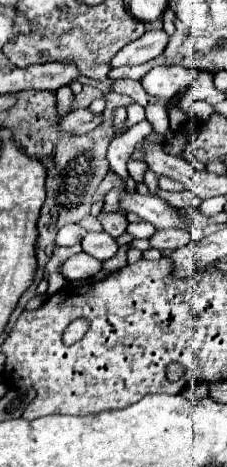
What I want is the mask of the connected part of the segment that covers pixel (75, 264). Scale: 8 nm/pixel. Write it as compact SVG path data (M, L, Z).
M79 253L73 255L71 259L67 259L65 263L59 265L59 273L67 279L67 281L79 281L79 279L91 279L93 275L97 275L101 271L101 261L93 259L87 253Z

